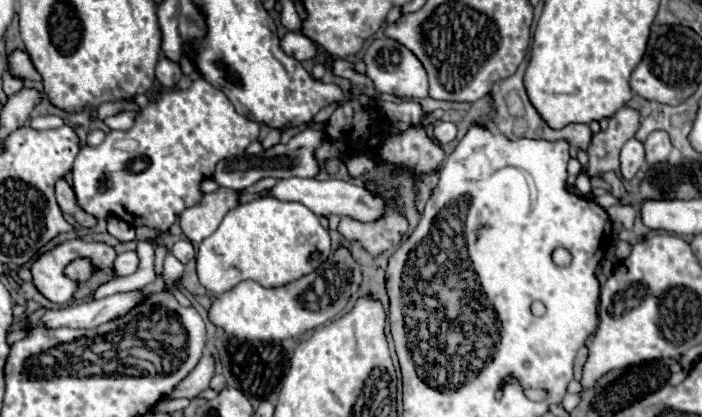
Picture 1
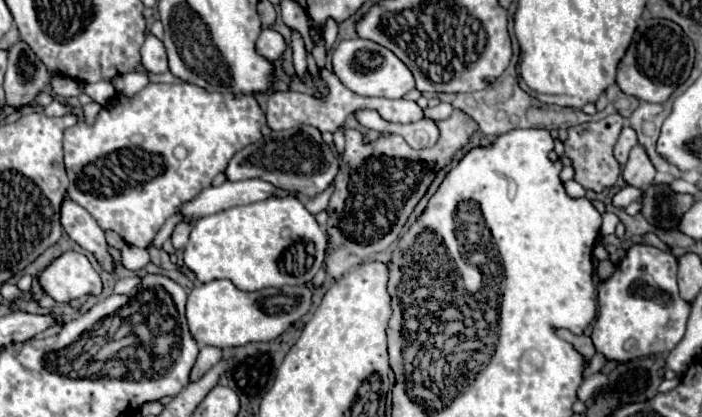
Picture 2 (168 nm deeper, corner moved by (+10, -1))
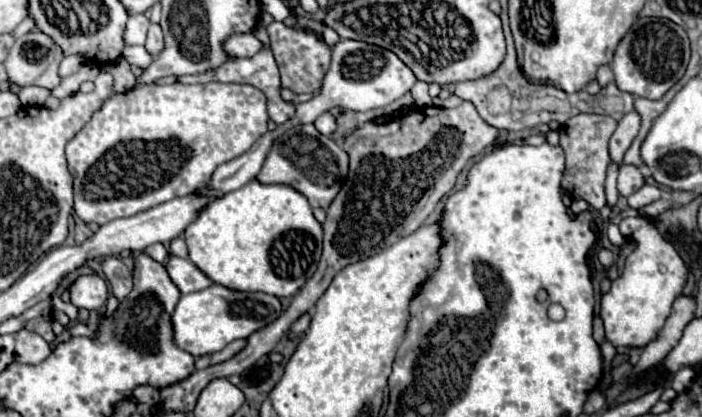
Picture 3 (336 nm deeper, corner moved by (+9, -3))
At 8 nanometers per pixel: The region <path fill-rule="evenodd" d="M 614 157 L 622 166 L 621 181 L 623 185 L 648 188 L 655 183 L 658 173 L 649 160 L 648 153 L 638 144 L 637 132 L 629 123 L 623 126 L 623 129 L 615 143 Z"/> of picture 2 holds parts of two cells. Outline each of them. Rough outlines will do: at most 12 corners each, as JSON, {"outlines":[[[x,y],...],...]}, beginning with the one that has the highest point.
{"outlines":[[[629,123],[615,143],[614,157],[625,166],[638,145],[637,132]],[[641,145],[622,166],[623,185],[646,189],[658,173]]]}

